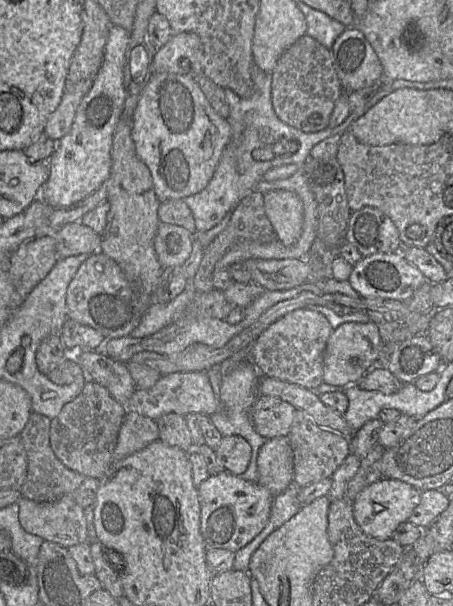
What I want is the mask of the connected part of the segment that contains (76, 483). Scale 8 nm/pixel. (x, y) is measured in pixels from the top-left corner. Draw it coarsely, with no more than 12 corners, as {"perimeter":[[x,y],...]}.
{"perimeter":[[32,412],[21,495],[95,504],[100,479],[66,467],[50,444],[51,419]]}

